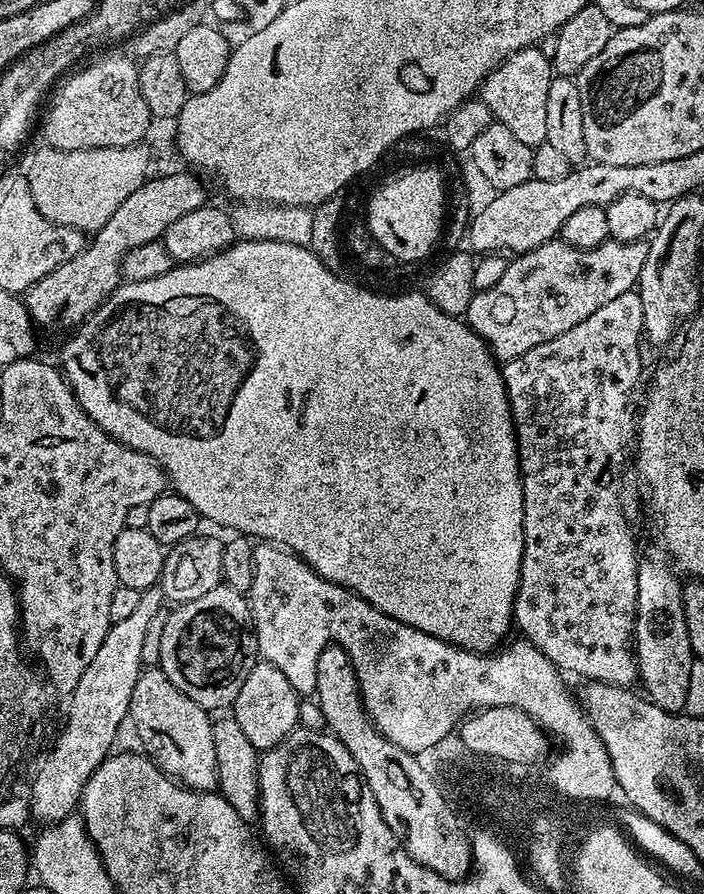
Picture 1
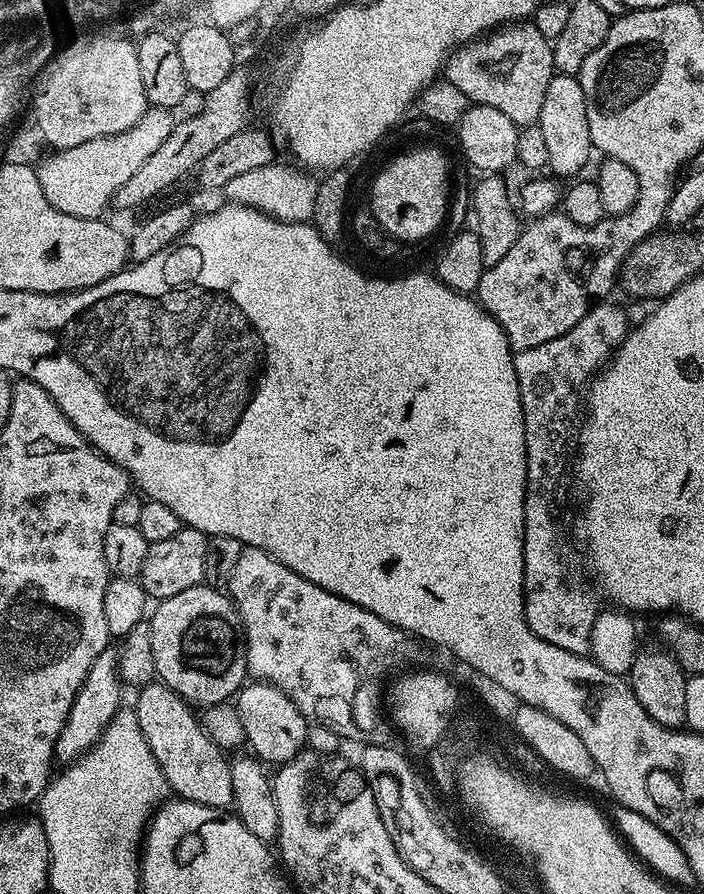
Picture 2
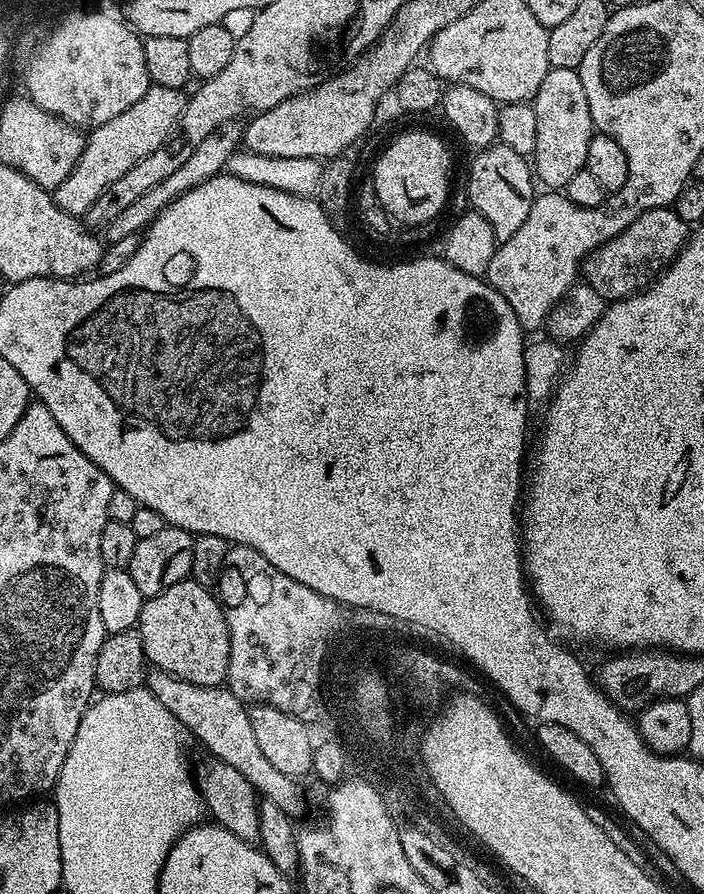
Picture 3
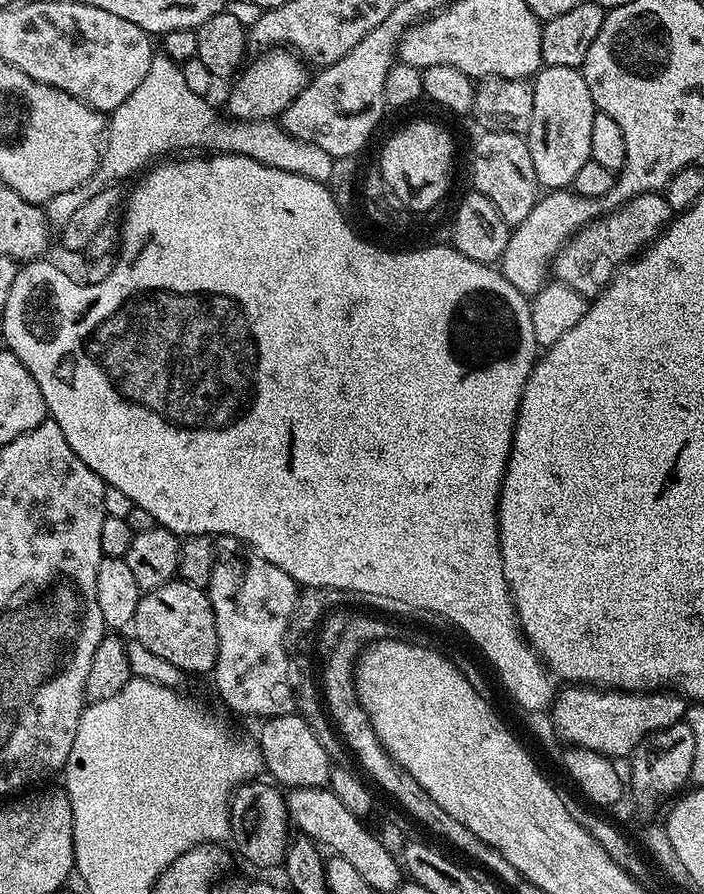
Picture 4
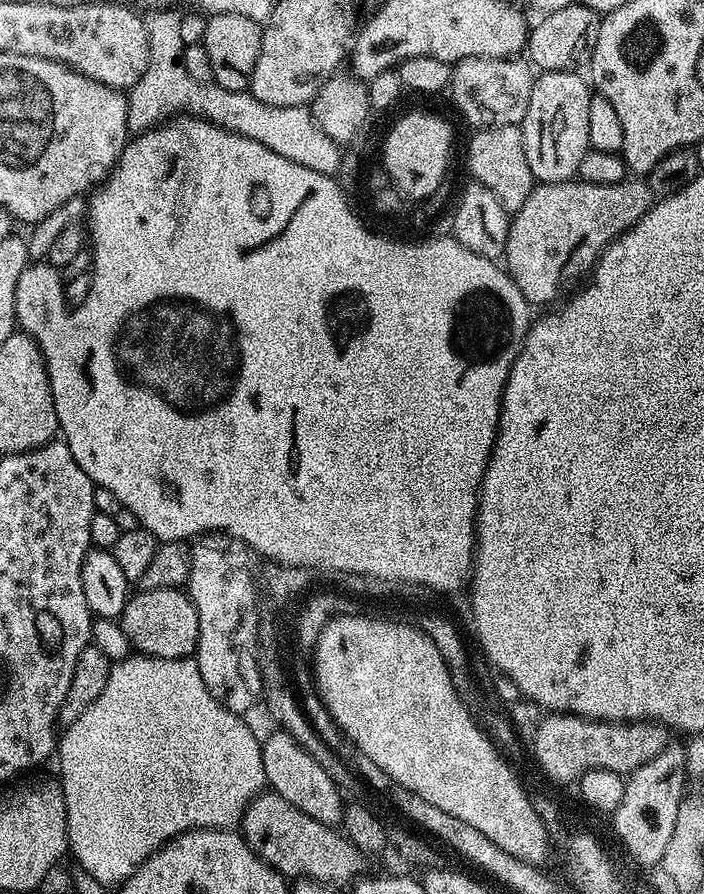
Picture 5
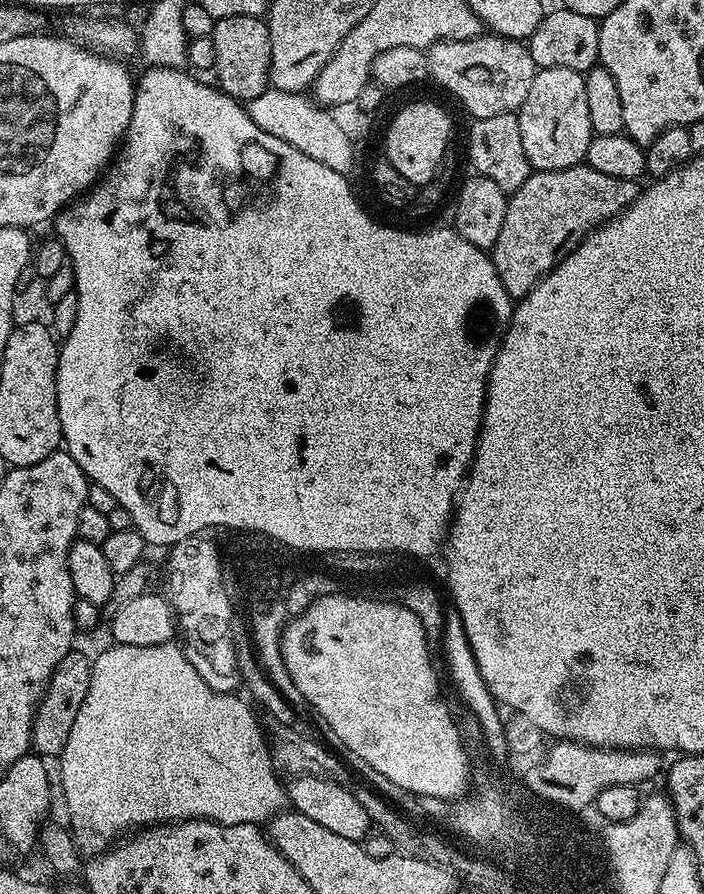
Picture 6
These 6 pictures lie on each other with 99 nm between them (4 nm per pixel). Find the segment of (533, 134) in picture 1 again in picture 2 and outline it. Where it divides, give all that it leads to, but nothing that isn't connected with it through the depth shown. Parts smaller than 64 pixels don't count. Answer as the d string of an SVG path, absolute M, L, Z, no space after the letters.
M517 22L507 25L503 28L497 28L475 40L471 40L469 44L461 44L451 56L448 57L448 63L442 69L443 75L454 86L458 86L458 90L462 90L462 94L466 94L466 98L472 104L481 104L482 106L494 106L494 110L502 110L502 114L506 114L506 118L510 118L510 122L514 122L517 126L532 126L537 123L542 114L542 102L546 98L546 86L550 86L554 75L554 58L552 57L552 41L547 40L542 34L542 30L536 28L532 22Z

